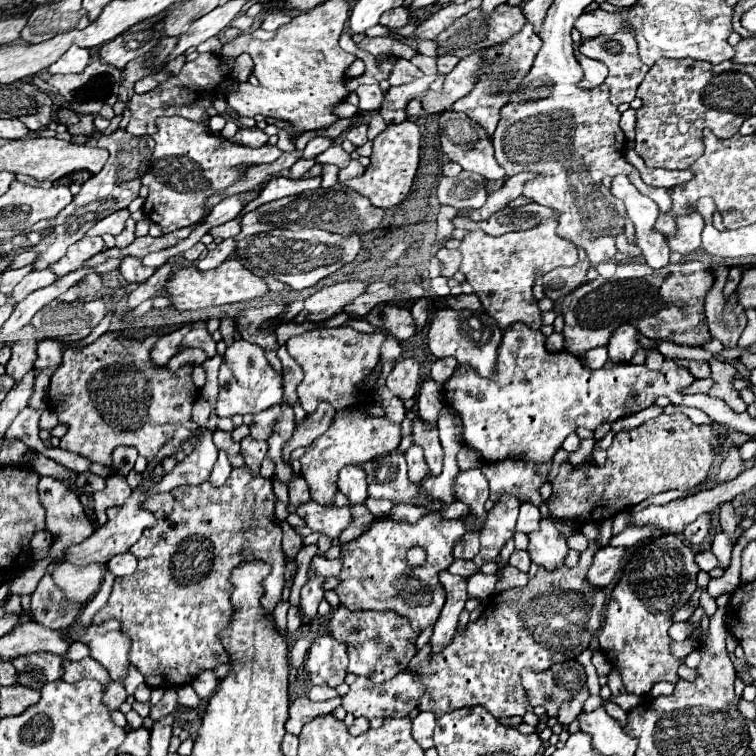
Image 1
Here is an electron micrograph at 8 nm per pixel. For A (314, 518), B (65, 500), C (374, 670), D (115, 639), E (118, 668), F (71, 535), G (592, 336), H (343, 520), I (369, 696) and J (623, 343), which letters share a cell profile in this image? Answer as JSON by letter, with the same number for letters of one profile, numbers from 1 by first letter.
{"A":1,"B":2,"C":3,"D":4,"E":4,"F":2,"G":5,"H":1,"I":6,"J":7}

